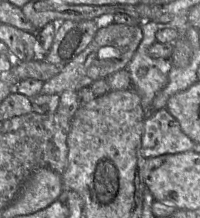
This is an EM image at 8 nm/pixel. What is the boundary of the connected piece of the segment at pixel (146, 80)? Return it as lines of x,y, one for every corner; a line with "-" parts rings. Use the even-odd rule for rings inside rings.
143,21
140,27
143,39
126,69
131,76
132,88
141,97
141,104
147,117
149,113
154,112
152,111
153,100
166,86
172,64
169,59
153,58
149,54
149,48
157,41
157,31
166,29
166,23

